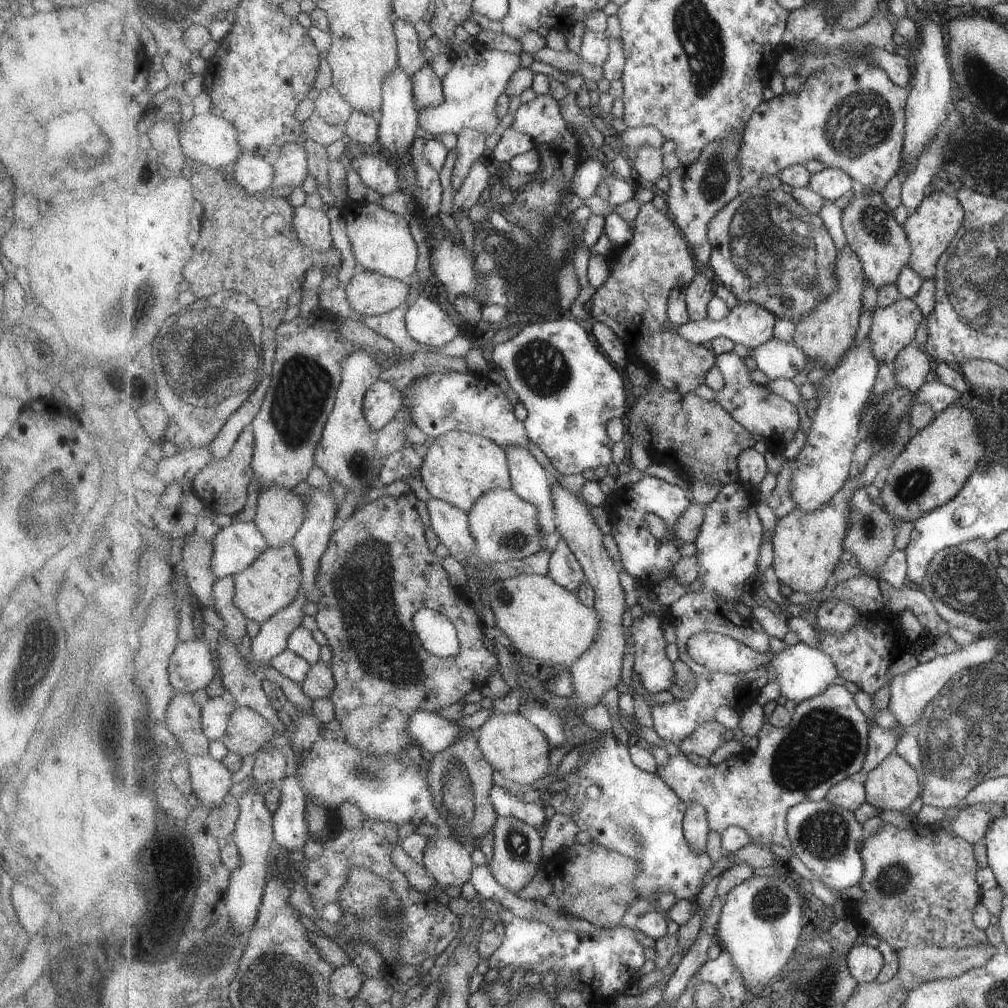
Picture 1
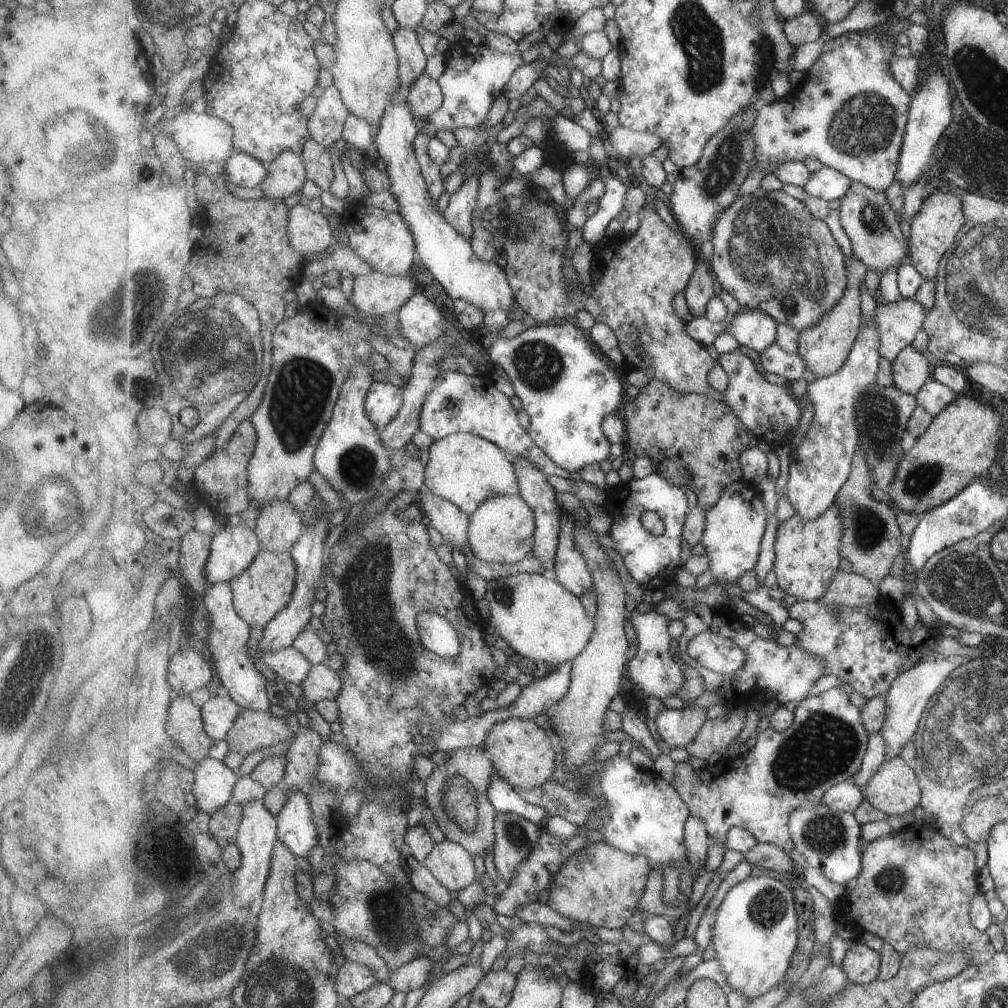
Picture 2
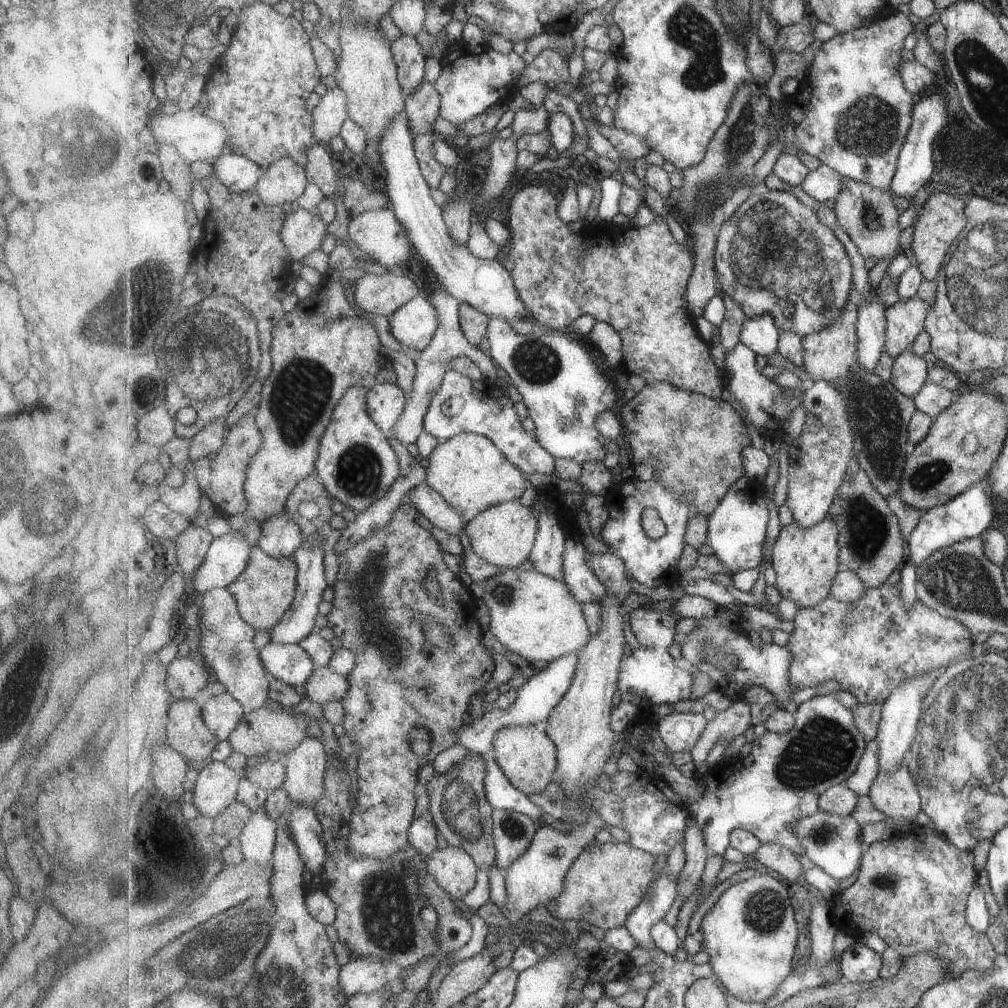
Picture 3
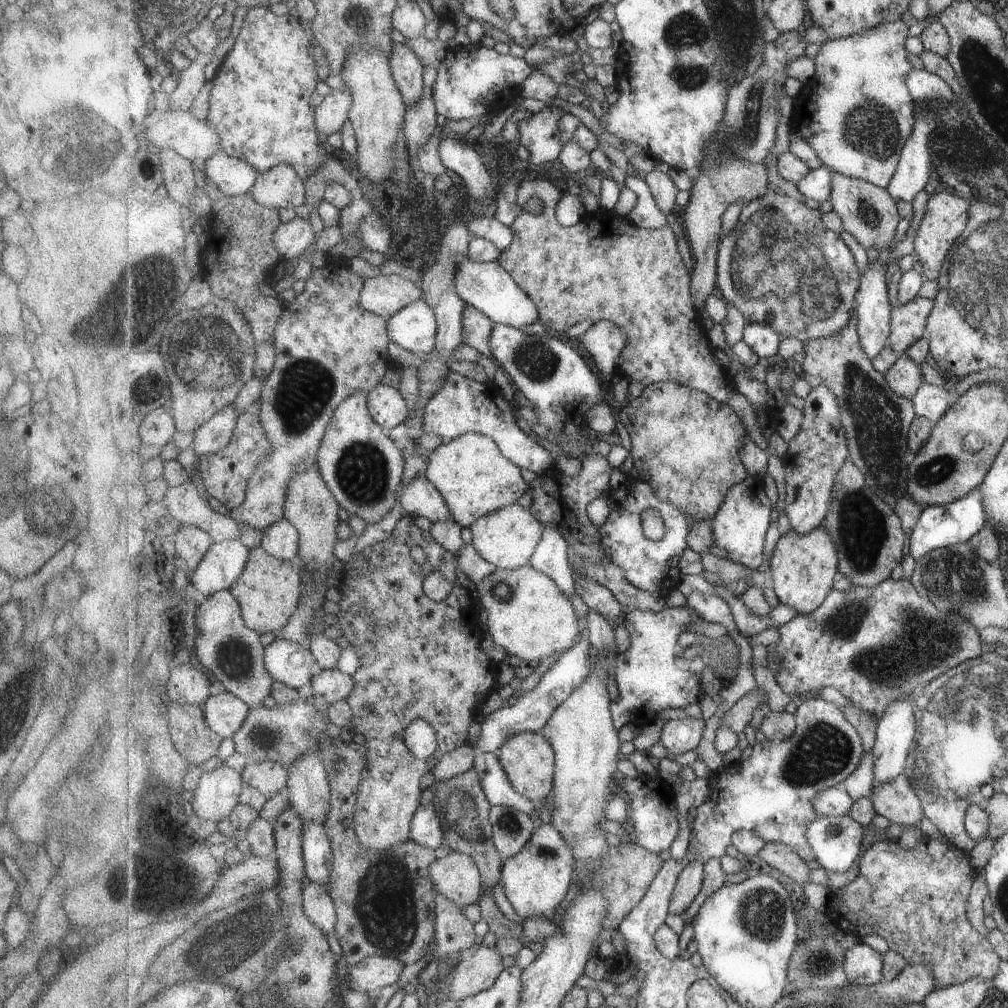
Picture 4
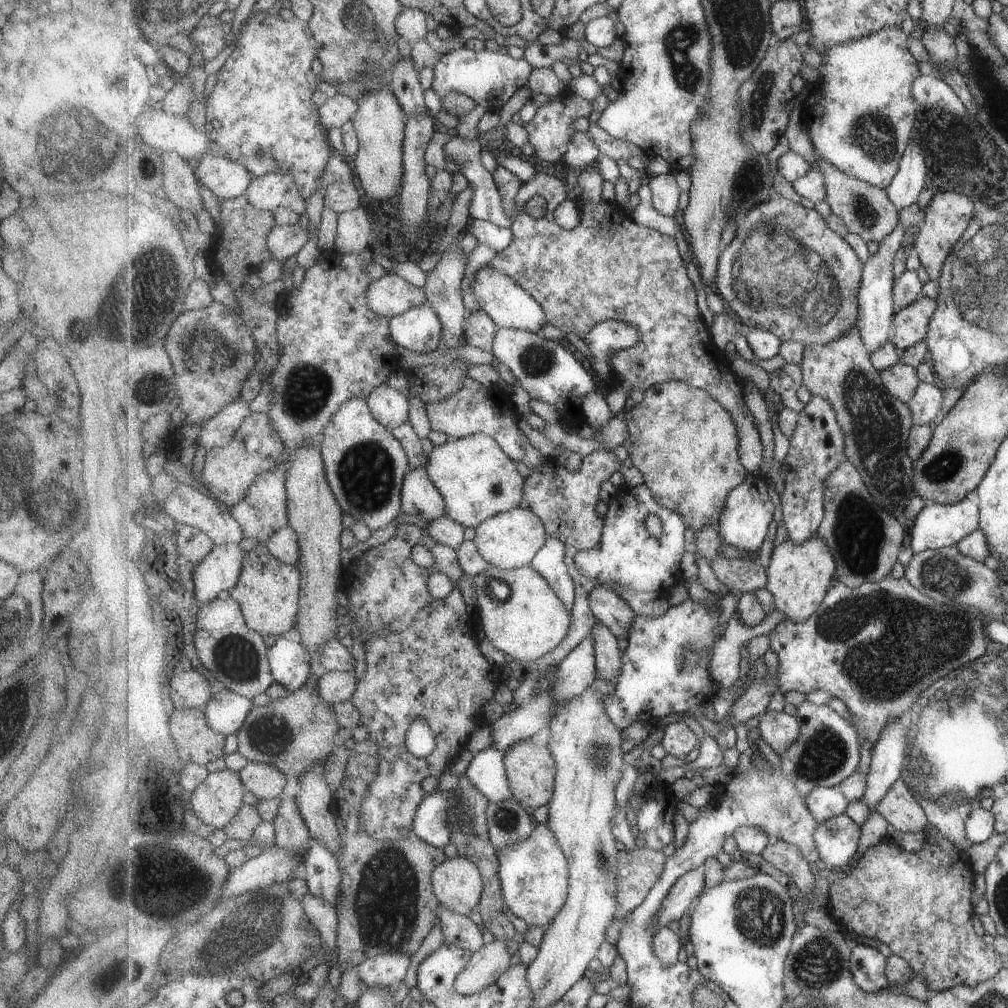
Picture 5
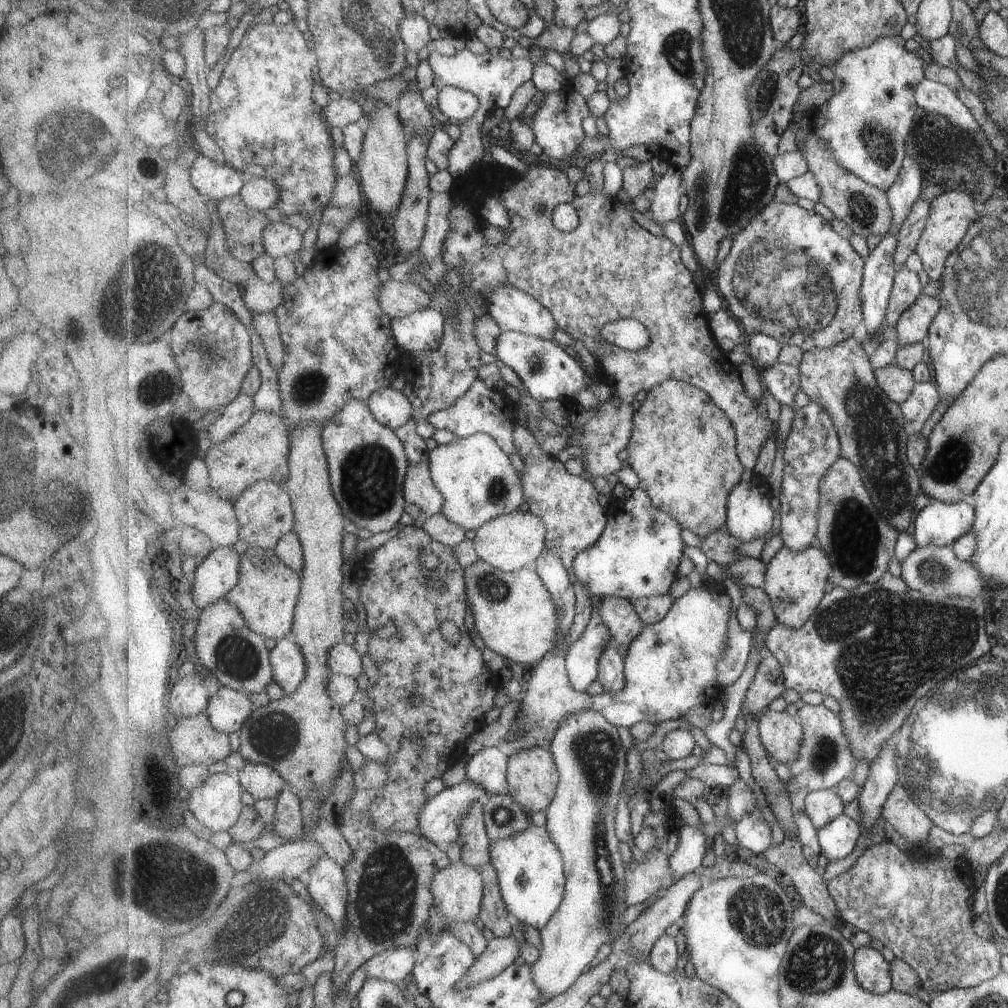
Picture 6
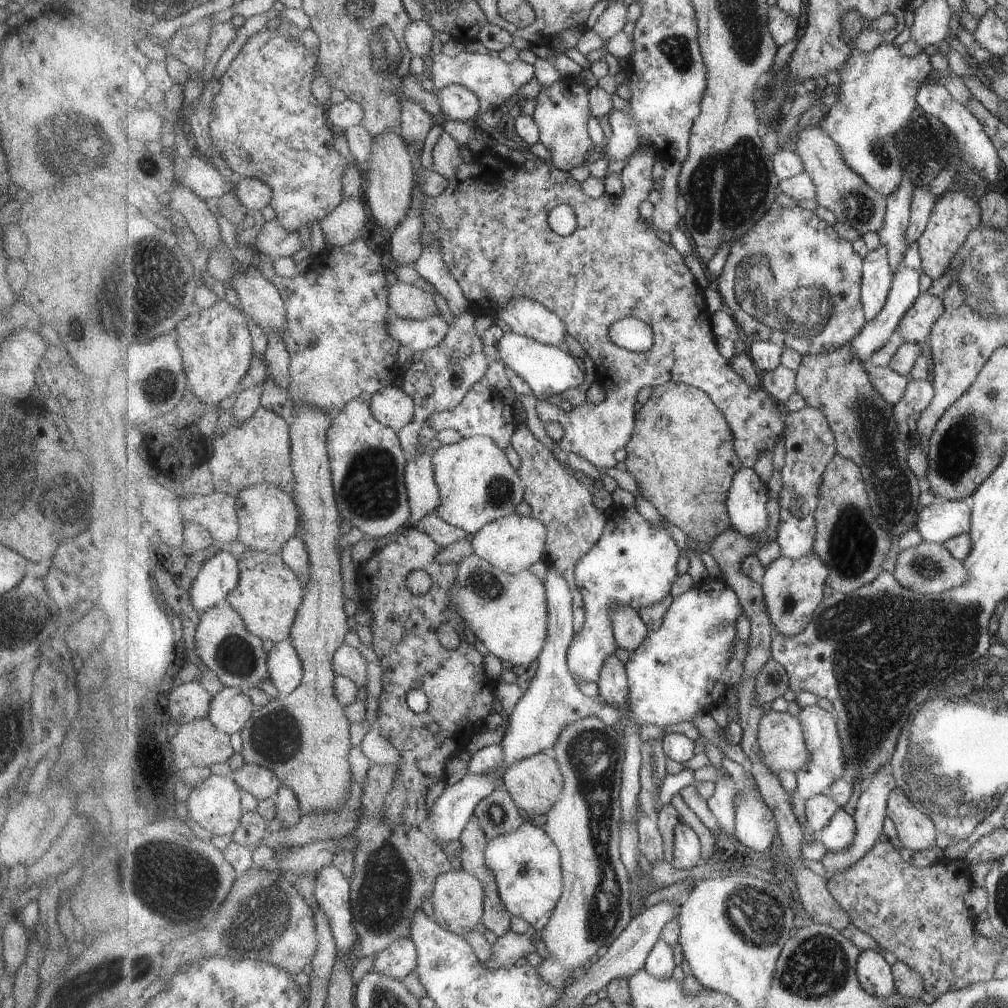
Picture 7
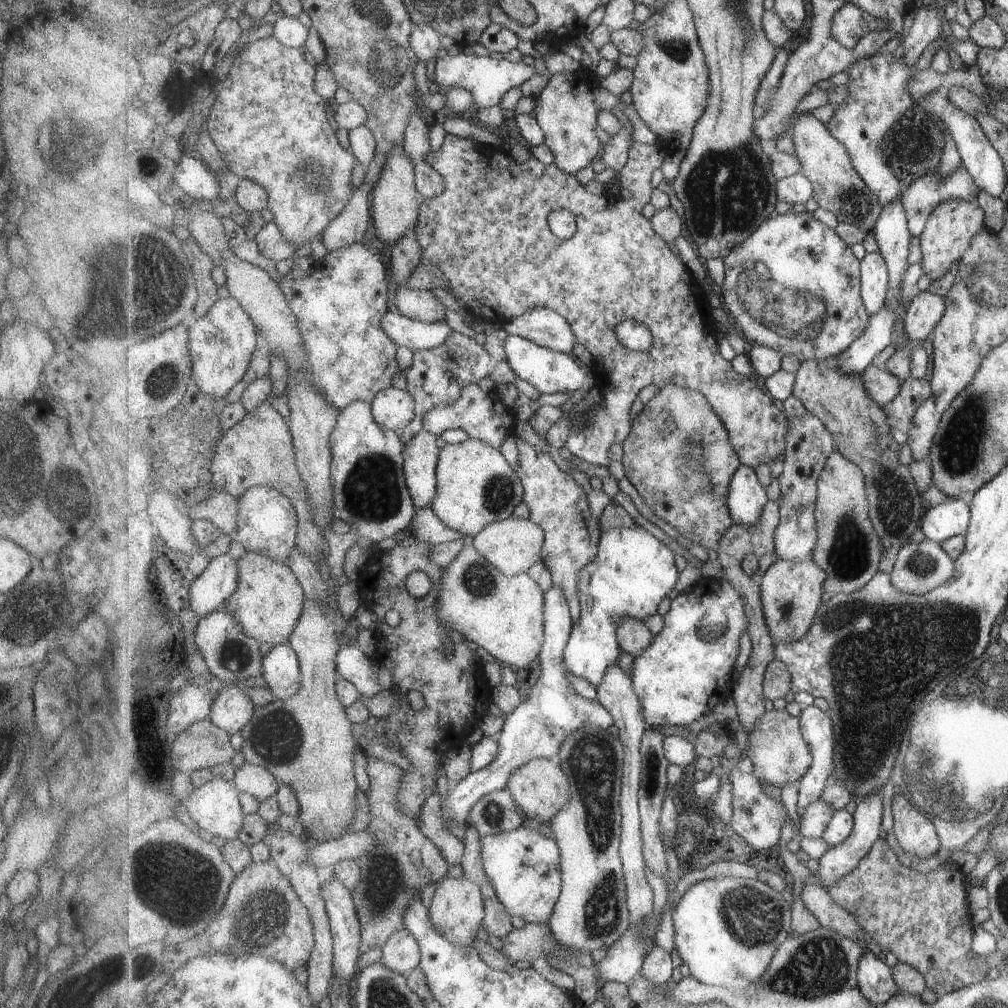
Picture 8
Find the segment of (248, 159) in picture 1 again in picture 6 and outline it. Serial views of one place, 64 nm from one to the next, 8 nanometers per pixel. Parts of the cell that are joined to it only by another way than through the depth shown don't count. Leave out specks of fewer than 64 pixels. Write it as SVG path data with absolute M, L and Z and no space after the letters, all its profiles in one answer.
M203 155L192 164L191 182L205 197L219 200L233 198L245 188L245 172L233 168L231 164L218 164Z

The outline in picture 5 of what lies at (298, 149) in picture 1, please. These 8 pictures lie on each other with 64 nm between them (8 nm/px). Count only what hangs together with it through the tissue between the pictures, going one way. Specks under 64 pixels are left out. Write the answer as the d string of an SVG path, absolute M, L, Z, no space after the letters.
M273 172L266 176L254 177L246 193L249 202L265 211L283 207L297 215L305 213L305 198L293 174Z

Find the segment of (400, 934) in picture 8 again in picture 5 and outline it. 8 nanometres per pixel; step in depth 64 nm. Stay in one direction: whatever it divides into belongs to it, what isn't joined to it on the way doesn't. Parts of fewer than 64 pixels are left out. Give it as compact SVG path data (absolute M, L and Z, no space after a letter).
M403 952L383 954L376 958L369 958L358 967L358 974L361 980L360 995L367 988L393 988L398 986L407 978L411 969L411 956Z

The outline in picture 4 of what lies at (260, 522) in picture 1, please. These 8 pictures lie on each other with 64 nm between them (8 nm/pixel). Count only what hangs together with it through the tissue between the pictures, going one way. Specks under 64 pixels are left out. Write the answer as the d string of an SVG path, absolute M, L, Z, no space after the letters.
M285 518L265 533L261 546L275 558L296 562L300 549L300 532Z

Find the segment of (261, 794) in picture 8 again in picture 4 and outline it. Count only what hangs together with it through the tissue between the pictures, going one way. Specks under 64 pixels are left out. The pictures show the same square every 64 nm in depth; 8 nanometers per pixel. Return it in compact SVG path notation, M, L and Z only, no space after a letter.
M275 761L262 763L249 763L242 772L245 784L251 788L259 789L265 796L271 798L280 794L288 785L289 770Z

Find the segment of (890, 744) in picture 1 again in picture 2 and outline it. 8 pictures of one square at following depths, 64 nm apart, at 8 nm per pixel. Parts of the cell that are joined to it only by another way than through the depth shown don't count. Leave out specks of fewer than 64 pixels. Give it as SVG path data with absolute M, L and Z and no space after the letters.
M881 732L869 734L868 752L865 754L862 768L852 777L854 784L865 789L871 782L871 778L881 770L883 762L887 760L887 738L881 736Z

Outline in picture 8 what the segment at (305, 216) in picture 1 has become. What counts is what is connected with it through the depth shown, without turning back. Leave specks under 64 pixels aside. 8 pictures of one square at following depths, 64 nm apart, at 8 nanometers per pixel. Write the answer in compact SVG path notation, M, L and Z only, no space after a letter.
M274 221L266 224L259 232L256 237L256 244L260 254L275 261L276 264L289 258L295 258L295 250L298 248L285 238L281 228Z

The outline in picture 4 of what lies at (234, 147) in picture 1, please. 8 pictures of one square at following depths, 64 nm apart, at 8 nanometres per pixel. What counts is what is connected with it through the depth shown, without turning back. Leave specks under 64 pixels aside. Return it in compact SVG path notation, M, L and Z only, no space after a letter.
M153 112L147 115L147 136L159 148L171 148L183 158L196 164L204 164L215 154L221 154L221 136L209 126L207 119L198 120L189 112Z

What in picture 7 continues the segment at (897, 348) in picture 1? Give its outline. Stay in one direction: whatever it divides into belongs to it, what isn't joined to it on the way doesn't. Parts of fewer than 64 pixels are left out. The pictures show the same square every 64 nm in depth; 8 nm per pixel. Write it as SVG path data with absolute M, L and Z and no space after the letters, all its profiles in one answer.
M922 293L901 320L898 338L905 343L930 341L933 324L945 313L944 300Z

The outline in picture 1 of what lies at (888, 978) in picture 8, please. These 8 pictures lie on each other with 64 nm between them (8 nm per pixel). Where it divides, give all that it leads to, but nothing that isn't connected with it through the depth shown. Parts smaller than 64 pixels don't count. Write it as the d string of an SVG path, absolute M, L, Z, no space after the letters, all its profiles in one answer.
M863 944L851 947L847 954L849 972L861 985L875 982L885 968L885 956L877 948Z

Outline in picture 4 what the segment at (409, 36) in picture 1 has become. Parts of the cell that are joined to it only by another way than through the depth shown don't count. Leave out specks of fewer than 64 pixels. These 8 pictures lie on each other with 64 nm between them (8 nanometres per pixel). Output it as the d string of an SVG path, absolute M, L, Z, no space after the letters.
M393 44L392 57L390 58L393 68L393 78L397 82L397 88L401 90L407 107L417 104L423 98L427 90L424 86L424 72L421 58L405 44Z

